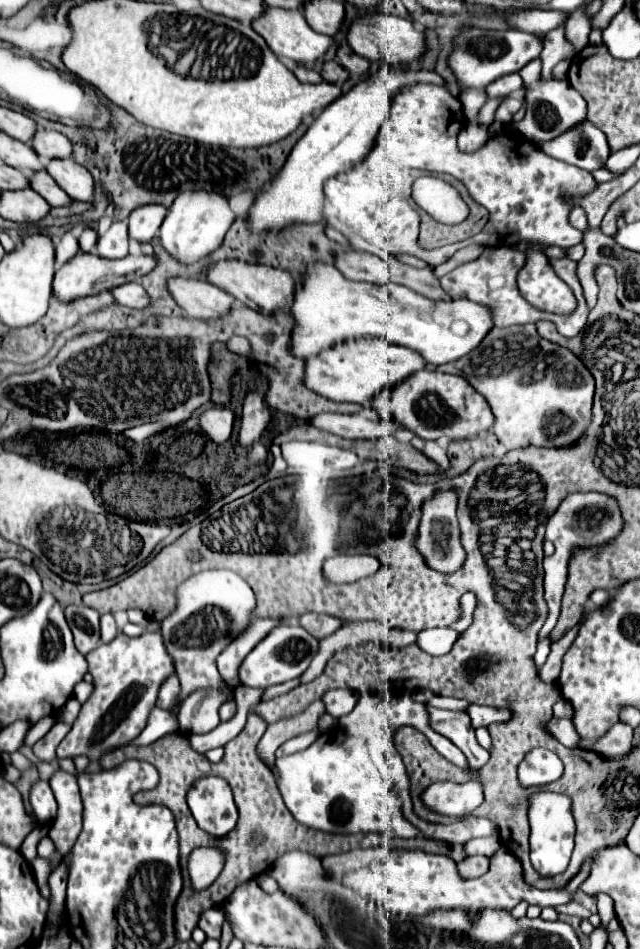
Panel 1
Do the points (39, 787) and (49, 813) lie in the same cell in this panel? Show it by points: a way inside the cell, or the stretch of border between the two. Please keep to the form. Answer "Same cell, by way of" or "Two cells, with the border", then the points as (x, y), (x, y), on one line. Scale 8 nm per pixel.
Same cell, by way of (35, 802)

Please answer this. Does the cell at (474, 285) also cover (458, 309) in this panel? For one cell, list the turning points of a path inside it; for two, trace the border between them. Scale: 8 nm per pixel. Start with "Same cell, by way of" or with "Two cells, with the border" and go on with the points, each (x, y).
Two cells, with the border (452, 299), (469, 299), (479, 304), (486, 304), (486, 307), (492, 309), (495, 327)

